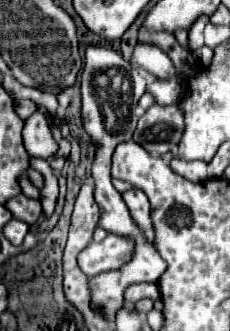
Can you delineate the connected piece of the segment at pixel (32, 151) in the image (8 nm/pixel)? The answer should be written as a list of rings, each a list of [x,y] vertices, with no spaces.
[[[36,111],[34,115],[26,119],[24,129],[22,129],[22,139],[30,157],[52,159],[58,151],[58,141],[52,135],[50,121],[40,111]]]

